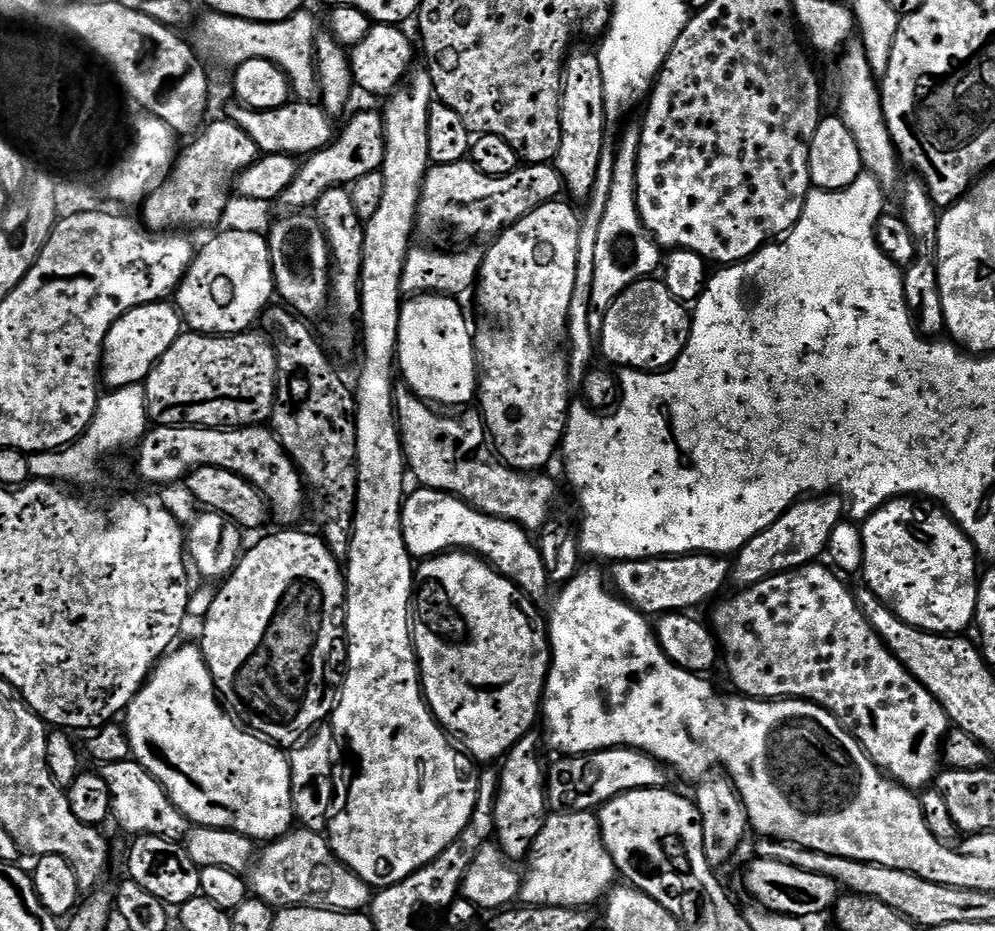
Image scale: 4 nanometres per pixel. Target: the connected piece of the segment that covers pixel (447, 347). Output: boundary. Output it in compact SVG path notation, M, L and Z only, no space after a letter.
M413 296L401 303L398 322L396 355L399 371L404 371L403 383L421 400L448 410L459 409L456 408L459 404L468 404L471 400L473 403L478 396L478 348L476 352L476 344L472 341L472 328L464 317L464 308L460 303L454 296Z

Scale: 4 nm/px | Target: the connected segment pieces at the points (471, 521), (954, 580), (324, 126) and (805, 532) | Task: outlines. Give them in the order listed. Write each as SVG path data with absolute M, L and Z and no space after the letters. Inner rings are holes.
M417 487L415 491L407 493L404 507L400 509L400 517L402 538L406 542L408 553L417 561L441 556L444 552L474 552L487 560L507 580L514 581L528 596L540 598L550 588L539 547L534 543L533 537L532 540L528 537L527 530L516 524L515 519L503 520L491 516L478 510L467 500L459 500L457 496L433 488Z
M927 498L890 500L863 521L860 533L864 547L863 583L902 622L923 632L937 632L939 636L964 634L968 627L973 627L978 602L978 553L968 535L943 508Z
M289 102L269 112L236 106L236 109L230 112L230 118L238 126L242 126L242 130L250 134L250 138L254 138L254 142L264 154L286 154L297 158L307 158L313 152L327 148L334 139L333 117L329 116L316 102L313 104Z
M820 494L815 498L797 500L784 511L778 522L774 522L774 526L750 538L750 542L746 542L746 546L735 553L731 565L731 583L736 583L735 587L743 590L771 576L793 572L795 568L804 568L807 564L819 561L828 551L834 526L838 526L845 516L846 504L839 495Z

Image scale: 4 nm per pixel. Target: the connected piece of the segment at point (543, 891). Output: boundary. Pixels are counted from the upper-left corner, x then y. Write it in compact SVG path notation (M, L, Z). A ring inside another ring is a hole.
M593 811L549 813L527 864L529 871L526 868L521 879L519 899L525 907L590 908L598 898L607 895L618 878L613 859L601 840L599 817Z

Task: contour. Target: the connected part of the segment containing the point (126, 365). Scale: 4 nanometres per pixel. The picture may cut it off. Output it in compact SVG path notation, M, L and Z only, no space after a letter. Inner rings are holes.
M175 303L140 304L134 310L122 314L122 318L118 318L118 322L114 322L110 326L110 330L106 334L104 353L100 356L100 373L98 376L103 387L105 384L105 389L111 390L113 388L125 388L131 384L143 384L148 379L150 370L154 370L158 358L162 358L162 354L166 354L166 350L170 350L170 346L174 346L174 342L181 335L182 317L180 309L176 307Z

